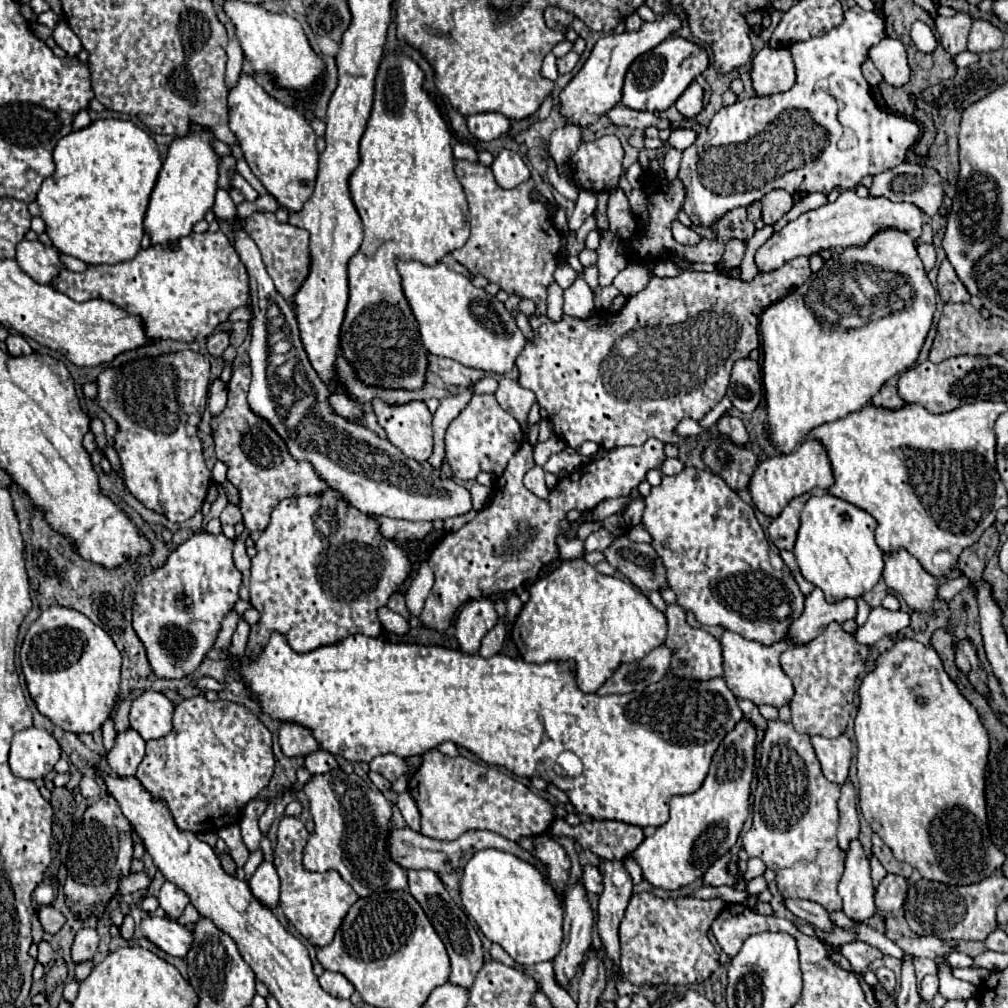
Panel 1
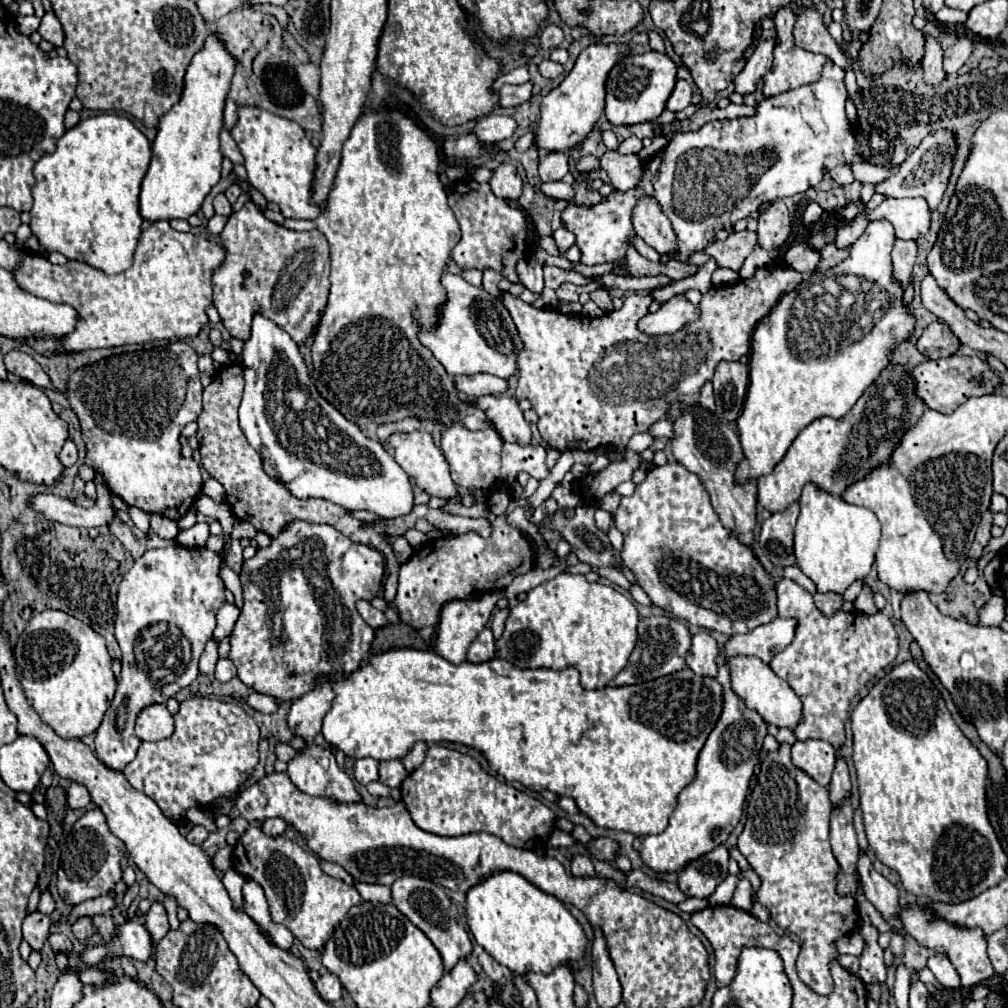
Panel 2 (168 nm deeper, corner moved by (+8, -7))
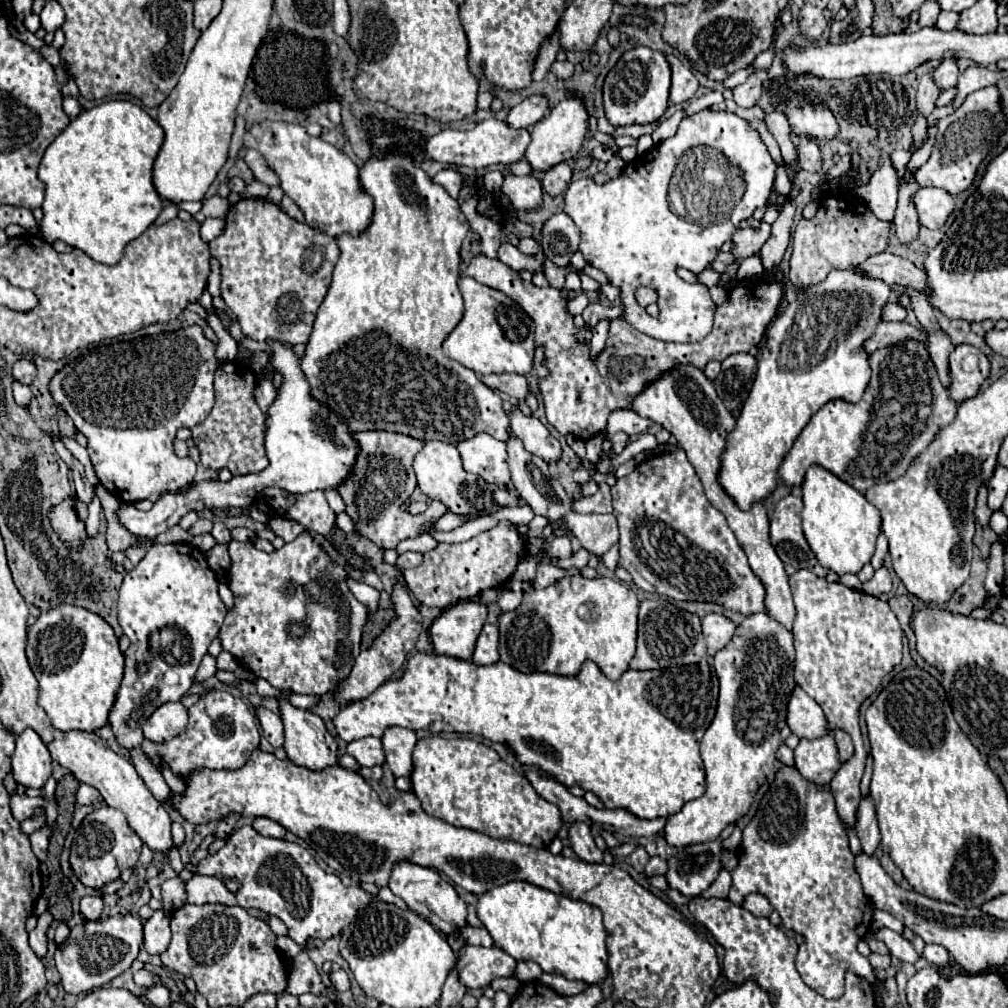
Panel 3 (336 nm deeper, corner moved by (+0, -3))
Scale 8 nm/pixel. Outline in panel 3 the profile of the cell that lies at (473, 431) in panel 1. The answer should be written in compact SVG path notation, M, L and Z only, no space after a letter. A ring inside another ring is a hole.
M479 433L471 439L459 441L455 447L461 453L465 471L497 487L503 487L509 483L505 441L499 441L487 433Z

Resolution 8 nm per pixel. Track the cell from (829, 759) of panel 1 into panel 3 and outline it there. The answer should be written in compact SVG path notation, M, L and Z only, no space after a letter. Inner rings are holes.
M833 735L801 739L795 747L795 767L805 779L817 785L829 785L841 767Z

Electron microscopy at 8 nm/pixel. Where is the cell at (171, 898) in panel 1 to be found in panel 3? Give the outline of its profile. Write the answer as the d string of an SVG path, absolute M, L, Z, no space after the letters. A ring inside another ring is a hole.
M159 909L151 915L151 919L143 925L143 949L149 955L161 955L171 941L171 929L169 929L171 915L165 909Z

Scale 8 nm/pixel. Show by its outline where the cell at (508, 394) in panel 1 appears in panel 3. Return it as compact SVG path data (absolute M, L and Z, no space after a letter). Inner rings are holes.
M519 407L511 411L511 431L515 433L517 439L523 441L529 453L545 459L547 463L557 461L561 457L559 441L549 435L547 427L539 419L523 415Z

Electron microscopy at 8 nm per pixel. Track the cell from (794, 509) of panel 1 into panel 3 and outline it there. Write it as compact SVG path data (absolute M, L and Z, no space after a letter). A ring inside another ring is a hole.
M795 493L787 495L775 505L771 517L771 545L785 565L791 565L795 569L809 569L817 577L825 577L829 571L817 563L803 537L801 511L803 499Z

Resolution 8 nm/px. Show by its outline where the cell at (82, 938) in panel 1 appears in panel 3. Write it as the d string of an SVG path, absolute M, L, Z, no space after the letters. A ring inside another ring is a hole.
M85 895L81 899L81 915L87 919L87 921L97 921L101 917L101 911L103 911L103 899L101 897L95 897L95 895Z

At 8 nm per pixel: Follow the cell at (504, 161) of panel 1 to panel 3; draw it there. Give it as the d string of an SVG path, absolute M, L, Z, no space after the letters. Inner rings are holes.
M507 175L501 185L501 191L511 199L517 211L537 209L541 205L541 183L537 177Z

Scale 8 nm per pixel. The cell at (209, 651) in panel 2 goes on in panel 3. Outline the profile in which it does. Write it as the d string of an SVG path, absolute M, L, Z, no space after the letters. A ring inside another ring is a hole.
M205 655L203 657L203 661L201 661L201 665L199 665L199 671L197 671L197 675L195 675L195 681L205 681L205 679L209 679L209 677L213 677L217 673L217 661L215 661L215 657L213 655Z

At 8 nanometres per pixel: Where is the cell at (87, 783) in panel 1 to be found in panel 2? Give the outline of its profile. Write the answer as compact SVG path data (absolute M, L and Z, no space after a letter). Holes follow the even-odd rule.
M71 783L71 787L67 789L67 803L69 803L71 809L91 807L91 795L89 795L89 791L83 785Z

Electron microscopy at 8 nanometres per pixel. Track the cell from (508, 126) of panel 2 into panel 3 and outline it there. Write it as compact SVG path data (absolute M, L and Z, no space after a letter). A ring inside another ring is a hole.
M531 95L521 105L513 107L503 121L511 129L527 129L527 127L535 125L539 119L543 119L545 113L547 113L547 101L545 101L545 97Z

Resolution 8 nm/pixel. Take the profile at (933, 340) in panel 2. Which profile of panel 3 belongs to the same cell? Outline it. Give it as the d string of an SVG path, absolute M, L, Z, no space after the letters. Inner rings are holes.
M881 321L877 325L877 331L875 331L875 337L869 339L865 343L865 351L867 353L873 353L877 349L883 349L883 347L891 347L891 345L901 345L909 339L915 339L923 345L927 345L927 333L909 325L909 323L889 323L889 321Z

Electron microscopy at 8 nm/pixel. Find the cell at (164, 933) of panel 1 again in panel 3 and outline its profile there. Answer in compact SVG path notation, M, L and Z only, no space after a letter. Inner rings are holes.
M113 915L105 921L87 921L71 929L67 943L63 943L55 953L57 971L61 975L63 989L71 995L89 993L93 989L105 987L121 975L137 959L137 953L143 945L143 925L133 915Z

